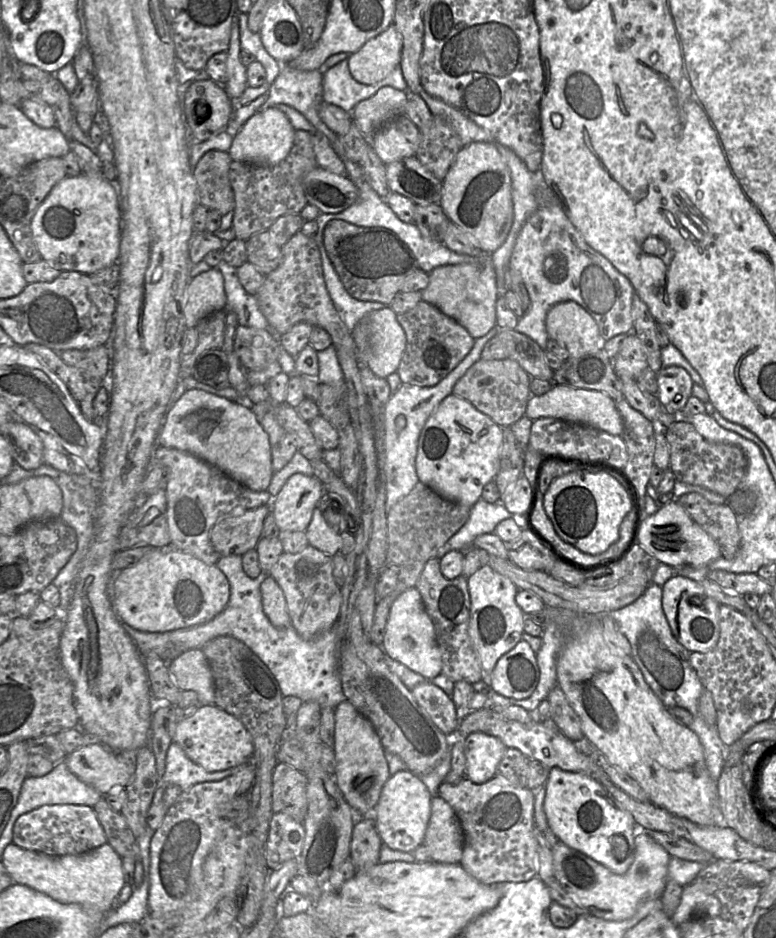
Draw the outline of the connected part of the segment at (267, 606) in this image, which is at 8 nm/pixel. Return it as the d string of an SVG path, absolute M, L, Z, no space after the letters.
M265 575L260 590L263 610L271 624L278 629L291 625L284 592L275 579Z

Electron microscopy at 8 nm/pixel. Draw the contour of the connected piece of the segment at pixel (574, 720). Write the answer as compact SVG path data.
M558 685L549 692L547 700L550 705L550 718L554 725L572 741L584 738L580 718L571 708Z

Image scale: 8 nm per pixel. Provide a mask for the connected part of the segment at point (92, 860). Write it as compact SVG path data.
M107 842L83 854L51 856L8 844L1 863L14 883L26 885L62 903L77 903L93 911L108 912L124 885L121 857Z

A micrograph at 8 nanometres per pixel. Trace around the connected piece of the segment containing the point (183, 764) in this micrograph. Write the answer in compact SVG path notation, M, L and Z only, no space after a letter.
M174 741L170 744L166 755L165 772L161 779L164 785L176 785L185 791L195 784L220 781L241 772L249 764L249 760L236 767L218 772L208 772L190 760L183 749Z

